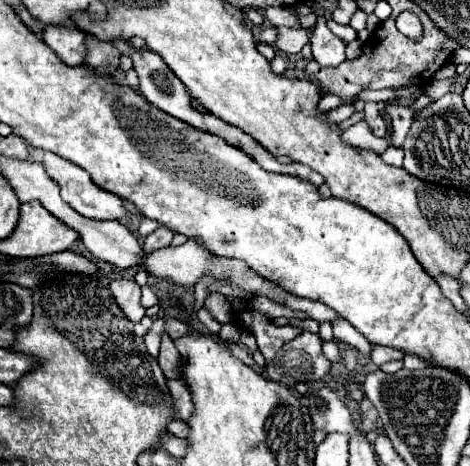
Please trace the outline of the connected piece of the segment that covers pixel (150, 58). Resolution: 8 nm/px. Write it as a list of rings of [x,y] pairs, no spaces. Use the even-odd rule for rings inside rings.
[[[114,40],[114,46],[116,46],[122,54],[132,56],[132,60],[134,60],[134,70],[138,72],[138,78],[140,78],[140,94],[142,94],[148,102],[152,102],[154,106],[158,106],[160,110],[164,110],[166,114],[170,114],[170,116],[174,116],[174,118],[178,118],[178,120],[182,120],[182,122],[186,122],[186,124],[190,124],[190,126],[194,126],[194,128],[198,128],[198,130],[204,130],[204,132],[210,132],[210,134],[216,134],[216,136],[224,138],[224,140],[230,142],[232,146],[240,148],[240,150],[244,150],[248,156],[252,156],[252,158],[254,158],[264,170],[268,170],[268,172],[298,176],[298,178],[302,178],[302,180],[312,182],[314,186],[320,186],[320,184],[324,182],[320,174],[316,174],[312,168],[308,168],[308,166],[304,166],[304,164],[288,164],[288,166],[286,166],[286,164],[280,164],[266,148],[262,148],[258,142],[254,142],[254,138],[248,136],[244,130],[240,130],[240,128],[236,128],[236,126],[232,126],[232,124],[228,124],[228,122],[216,118],[214,114],[198,112],[198,110],[192,106],[190,94],[186,92],[184,84],[176,78],[176,74],[172,74],[172,70],[168,70],[168,66],[164,66],[164,60],[162,60],[156,52],[146,50],[146,48],[142,48],[142,50],[132,48],[132,46],[130,46],[128,42],[124,42],[124,40]]]

